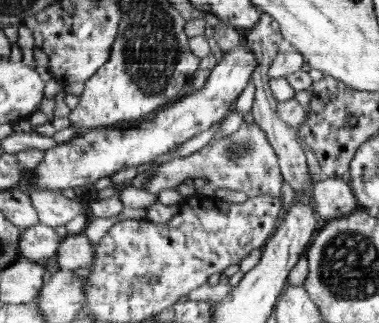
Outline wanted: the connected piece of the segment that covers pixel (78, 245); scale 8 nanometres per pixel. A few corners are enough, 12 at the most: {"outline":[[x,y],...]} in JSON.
{"outline":[[84,232],[60,241],[56,262],[62,270],[90,268],[96,246]]}

